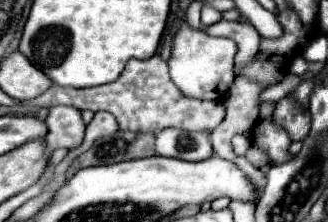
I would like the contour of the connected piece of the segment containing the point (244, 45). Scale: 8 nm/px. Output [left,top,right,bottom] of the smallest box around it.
[207,21,259,69]

